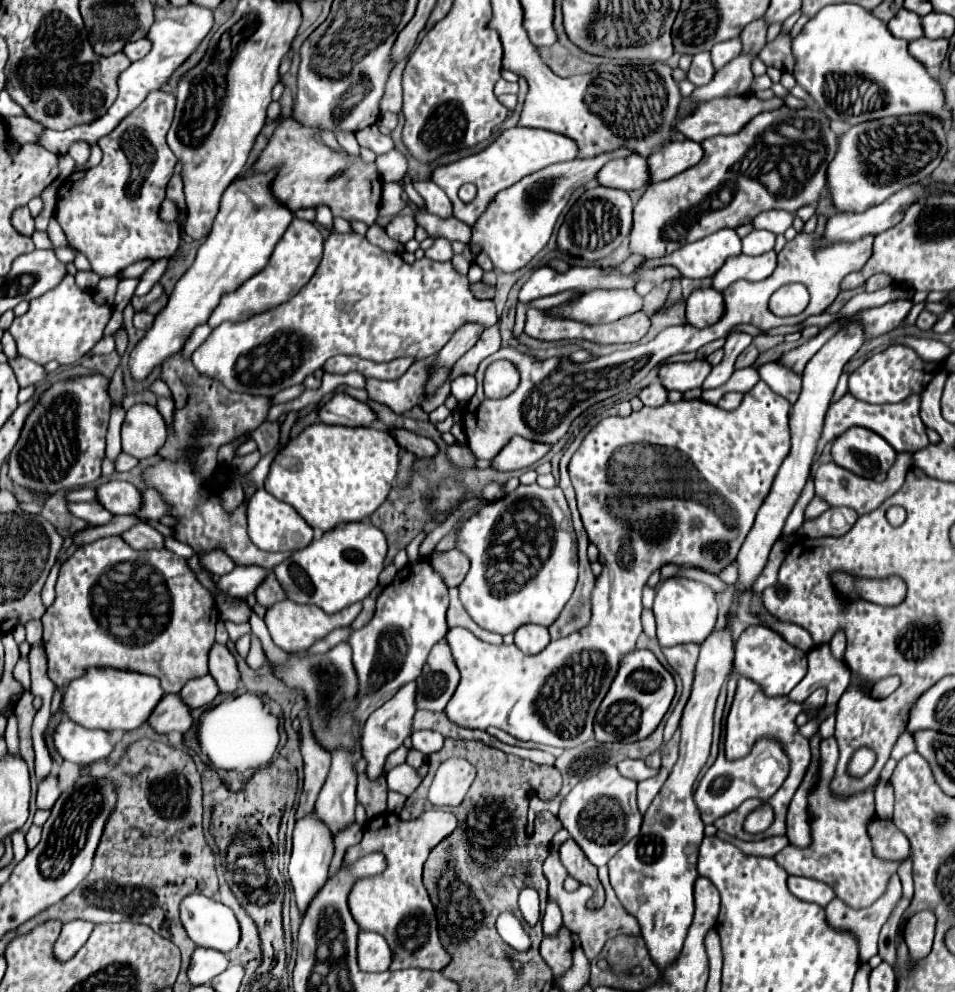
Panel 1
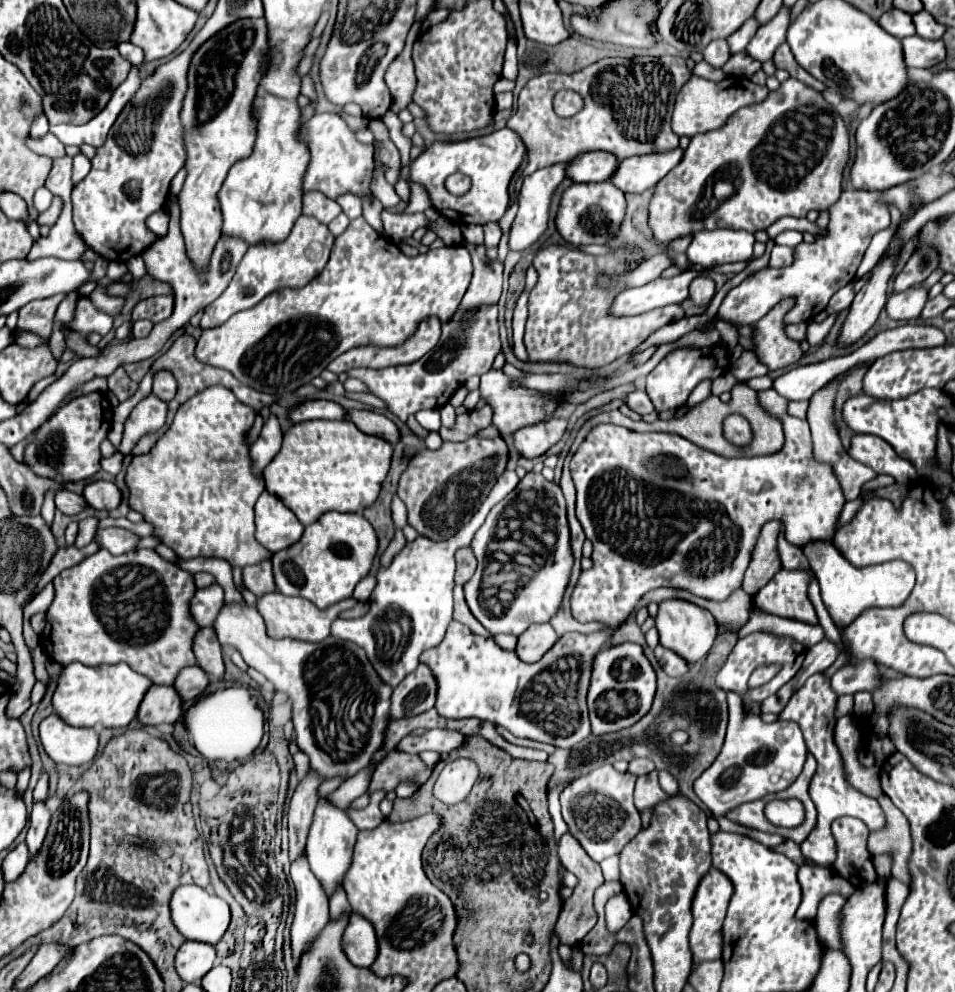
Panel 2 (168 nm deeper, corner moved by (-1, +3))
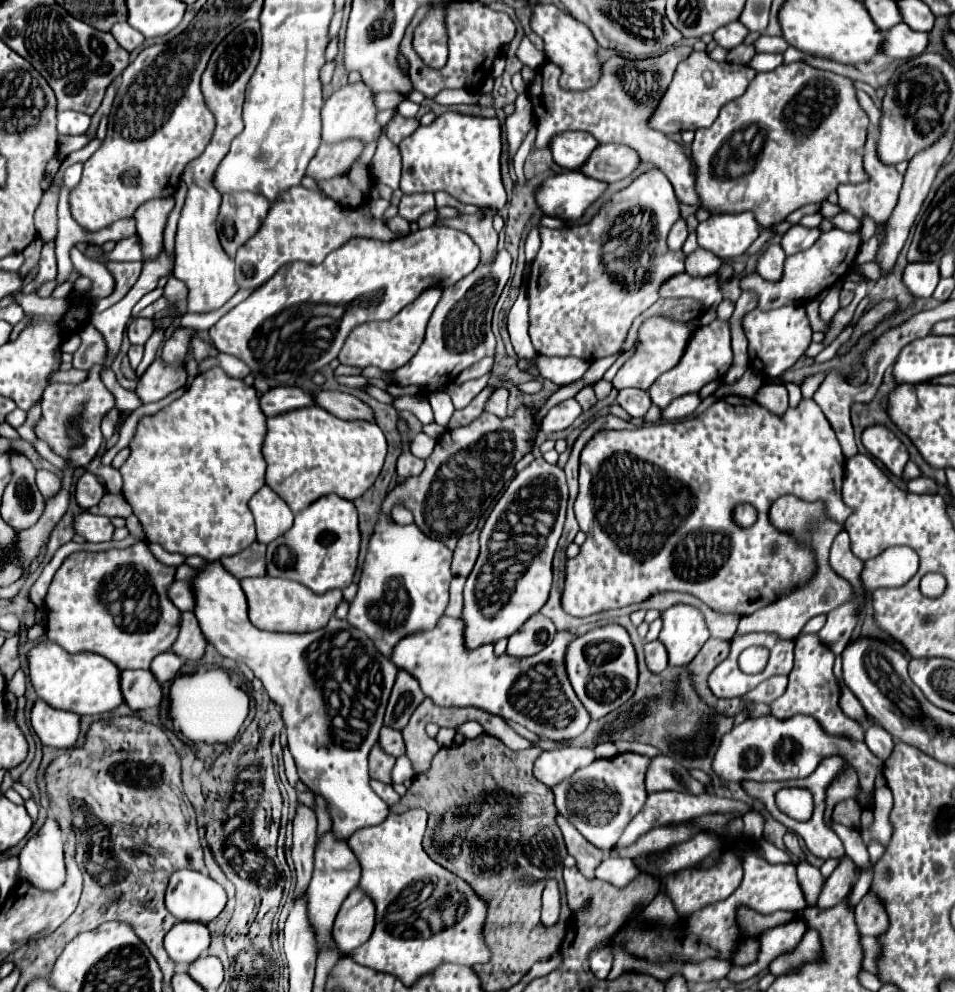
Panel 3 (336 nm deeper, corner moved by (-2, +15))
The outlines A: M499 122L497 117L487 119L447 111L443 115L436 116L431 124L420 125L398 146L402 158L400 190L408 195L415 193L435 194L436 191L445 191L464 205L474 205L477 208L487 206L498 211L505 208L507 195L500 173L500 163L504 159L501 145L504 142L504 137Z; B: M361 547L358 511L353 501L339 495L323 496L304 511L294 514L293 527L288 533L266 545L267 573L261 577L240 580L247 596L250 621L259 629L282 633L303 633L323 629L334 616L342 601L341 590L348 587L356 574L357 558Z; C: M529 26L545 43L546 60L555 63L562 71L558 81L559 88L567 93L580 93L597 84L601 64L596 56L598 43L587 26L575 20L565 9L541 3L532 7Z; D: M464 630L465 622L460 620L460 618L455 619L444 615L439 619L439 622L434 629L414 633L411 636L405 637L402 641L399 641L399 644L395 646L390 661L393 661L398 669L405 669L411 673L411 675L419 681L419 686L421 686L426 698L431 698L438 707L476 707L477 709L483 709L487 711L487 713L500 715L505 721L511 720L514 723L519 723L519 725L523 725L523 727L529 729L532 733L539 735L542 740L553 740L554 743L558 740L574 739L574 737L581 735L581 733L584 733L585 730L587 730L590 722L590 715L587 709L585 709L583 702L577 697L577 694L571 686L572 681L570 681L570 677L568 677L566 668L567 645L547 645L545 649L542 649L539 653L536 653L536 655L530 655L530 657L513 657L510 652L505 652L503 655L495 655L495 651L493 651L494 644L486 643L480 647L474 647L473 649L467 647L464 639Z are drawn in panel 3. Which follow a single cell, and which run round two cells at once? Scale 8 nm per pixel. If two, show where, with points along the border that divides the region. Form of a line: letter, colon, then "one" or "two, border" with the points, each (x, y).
A: one
B: two, border (266, 574), (296, 581), (316, 593), (321, 593), (331, 588), (342, 589)
C: one
D: one

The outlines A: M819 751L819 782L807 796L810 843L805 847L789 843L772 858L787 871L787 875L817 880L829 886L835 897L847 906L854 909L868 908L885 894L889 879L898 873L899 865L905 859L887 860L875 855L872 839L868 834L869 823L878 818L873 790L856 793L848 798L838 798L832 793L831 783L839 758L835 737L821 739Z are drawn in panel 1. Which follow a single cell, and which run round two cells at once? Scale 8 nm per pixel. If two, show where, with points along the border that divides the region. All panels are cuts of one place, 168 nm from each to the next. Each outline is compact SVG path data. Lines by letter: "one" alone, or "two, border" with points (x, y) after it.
A: one

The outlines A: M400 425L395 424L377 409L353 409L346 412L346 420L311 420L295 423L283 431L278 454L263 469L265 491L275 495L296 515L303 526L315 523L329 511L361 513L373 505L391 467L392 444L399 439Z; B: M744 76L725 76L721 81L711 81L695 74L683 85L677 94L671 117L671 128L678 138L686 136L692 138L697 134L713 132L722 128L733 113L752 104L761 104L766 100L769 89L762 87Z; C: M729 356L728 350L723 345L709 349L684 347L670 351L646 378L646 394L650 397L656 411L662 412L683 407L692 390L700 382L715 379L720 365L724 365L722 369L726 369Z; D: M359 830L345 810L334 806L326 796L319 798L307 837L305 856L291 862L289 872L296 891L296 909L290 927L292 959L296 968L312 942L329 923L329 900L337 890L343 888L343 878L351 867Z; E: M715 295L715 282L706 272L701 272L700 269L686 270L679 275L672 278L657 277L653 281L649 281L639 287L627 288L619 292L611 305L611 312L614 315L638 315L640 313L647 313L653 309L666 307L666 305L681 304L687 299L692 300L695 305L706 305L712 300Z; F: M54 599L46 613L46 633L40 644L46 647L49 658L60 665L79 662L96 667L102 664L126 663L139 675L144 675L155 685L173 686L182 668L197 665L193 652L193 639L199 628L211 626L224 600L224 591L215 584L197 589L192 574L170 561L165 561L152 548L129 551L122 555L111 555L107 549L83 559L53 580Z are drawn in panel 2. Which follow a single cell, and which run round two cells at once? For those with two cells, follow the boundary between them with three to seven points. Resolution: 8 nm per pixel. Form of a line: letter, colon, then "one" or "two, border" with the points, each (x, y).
A: two, border (346, 420), (349, 420), (363, 432), (379, 436), (391, 444)
B: one
C: one
D: two, border (306, 856), (309, 869), (329, 899)
E: two, border (700, 271), (688, 285), (689, 298)
F: two, border (197, 589), (188, 601), (188, 609), (193, 621), (199, 627)

